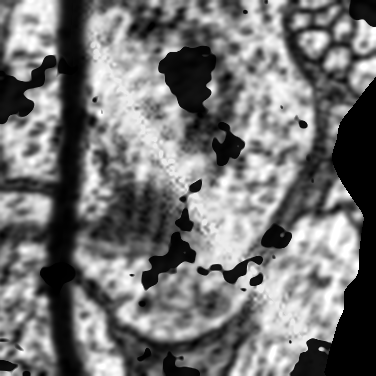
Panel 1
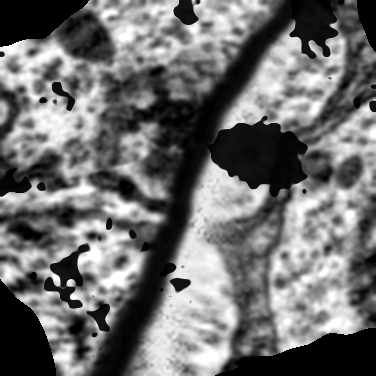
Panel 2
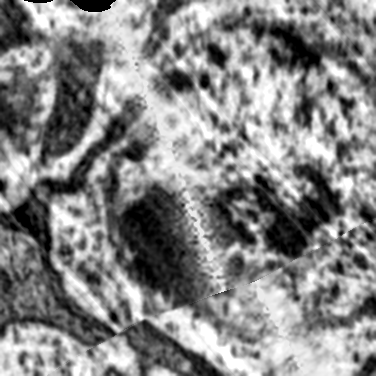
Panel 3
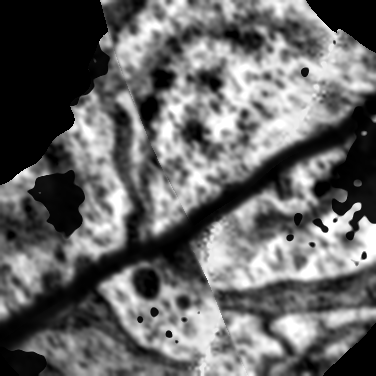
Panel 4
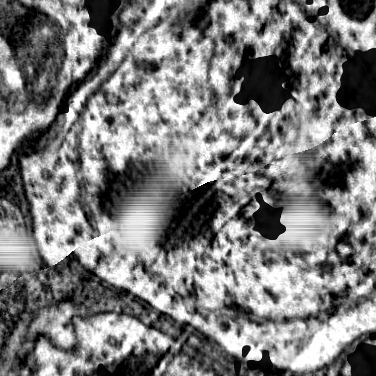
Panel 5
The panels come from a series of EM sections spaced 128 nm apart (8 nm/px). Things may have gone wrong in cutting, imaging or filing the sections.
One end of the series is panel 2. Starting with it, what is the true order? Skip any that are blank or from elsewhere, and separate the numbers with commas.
2, 1, 4, 3, 5

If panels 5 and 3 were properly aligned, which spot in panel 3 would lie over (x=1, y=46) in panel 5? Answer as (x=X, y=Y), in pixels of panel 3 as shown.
(x=35, y=66)

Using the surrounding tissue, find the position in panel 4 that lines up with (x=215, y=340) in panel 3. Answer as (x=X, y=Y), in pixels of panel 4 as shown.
(x=275, y=262)

